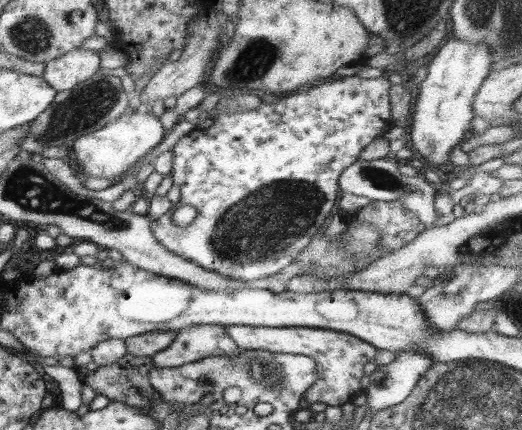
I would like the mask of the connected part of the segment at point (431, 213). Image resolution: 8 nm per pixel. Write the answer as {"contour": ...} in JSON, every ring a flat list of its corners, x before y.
{"contour":[[392,157,378,160,365,160,360,158,355,164,346,168,339,177,338,186,343,192,352,192,359,197,369,198,371,201,381,200,386,202,400,202,412,210,420,220,427,226,438,219,435,208,435,194,438,187,428,182,428,179,421,173,418,176,404,176,399,172,397,159]]}

